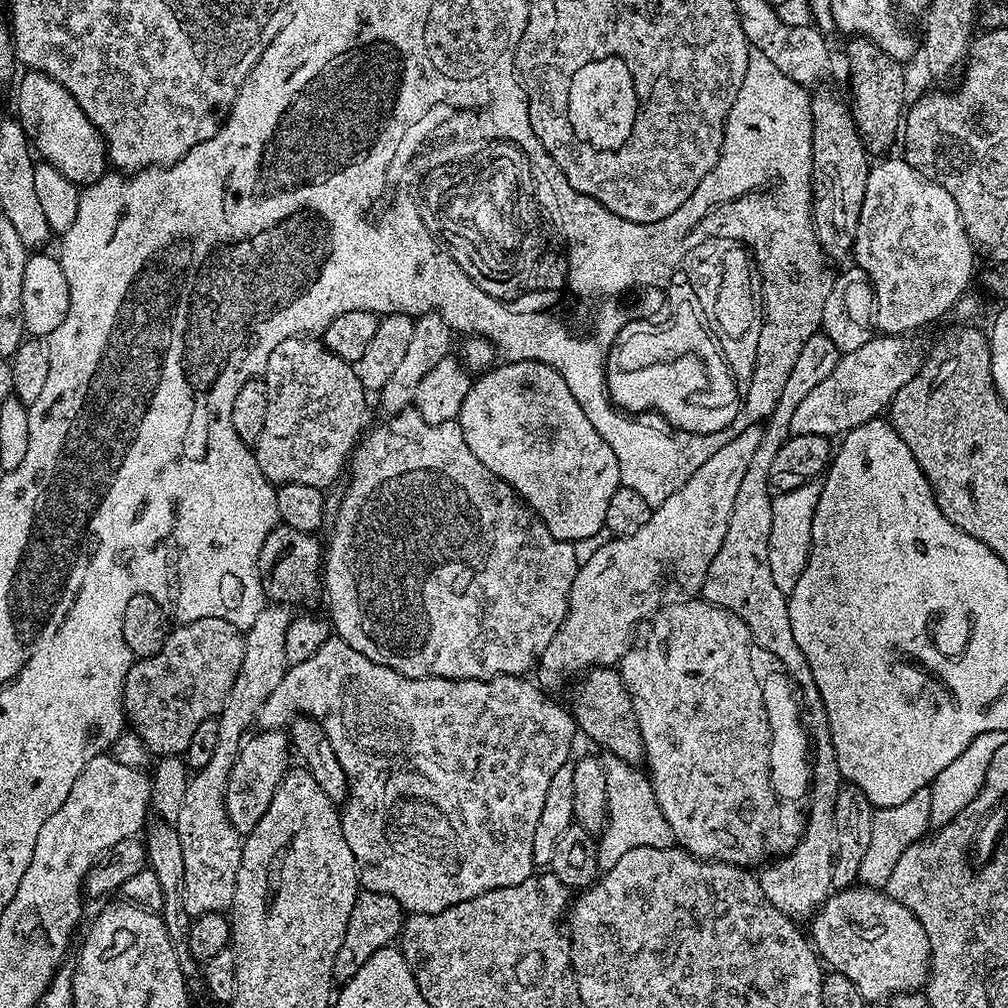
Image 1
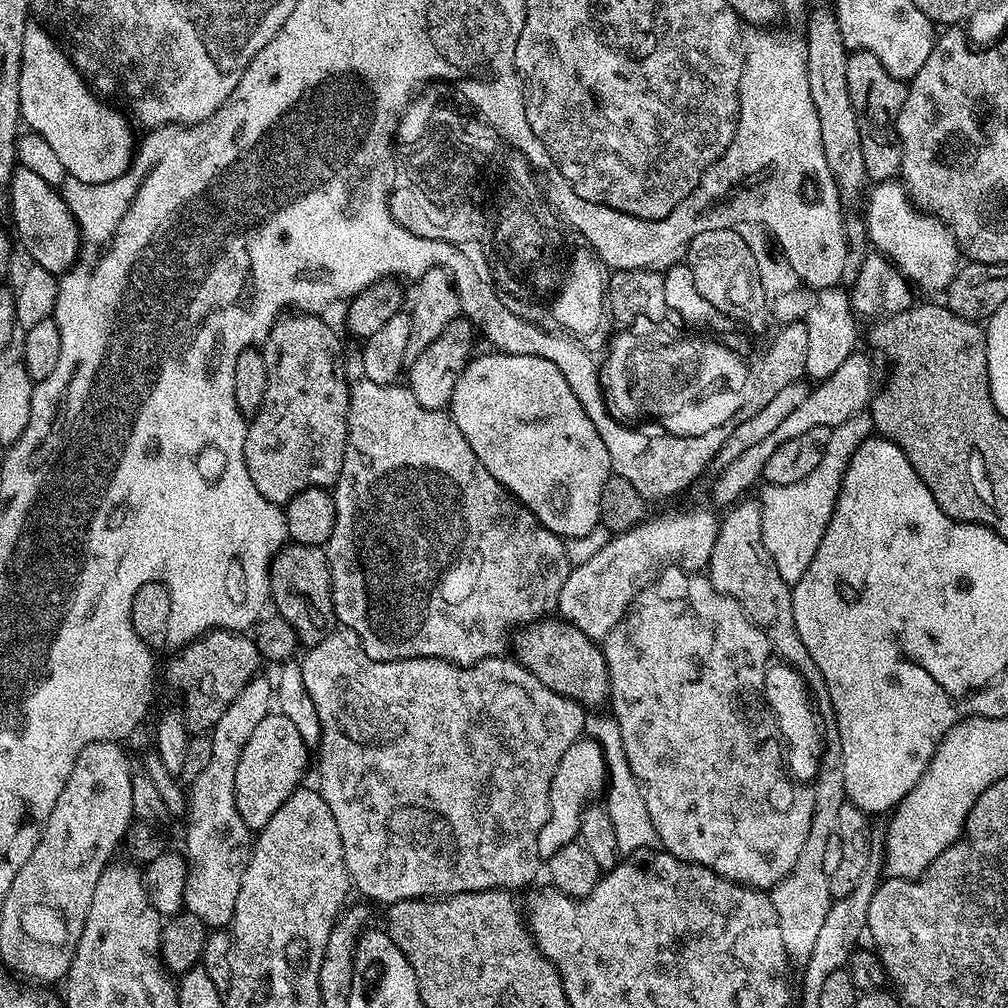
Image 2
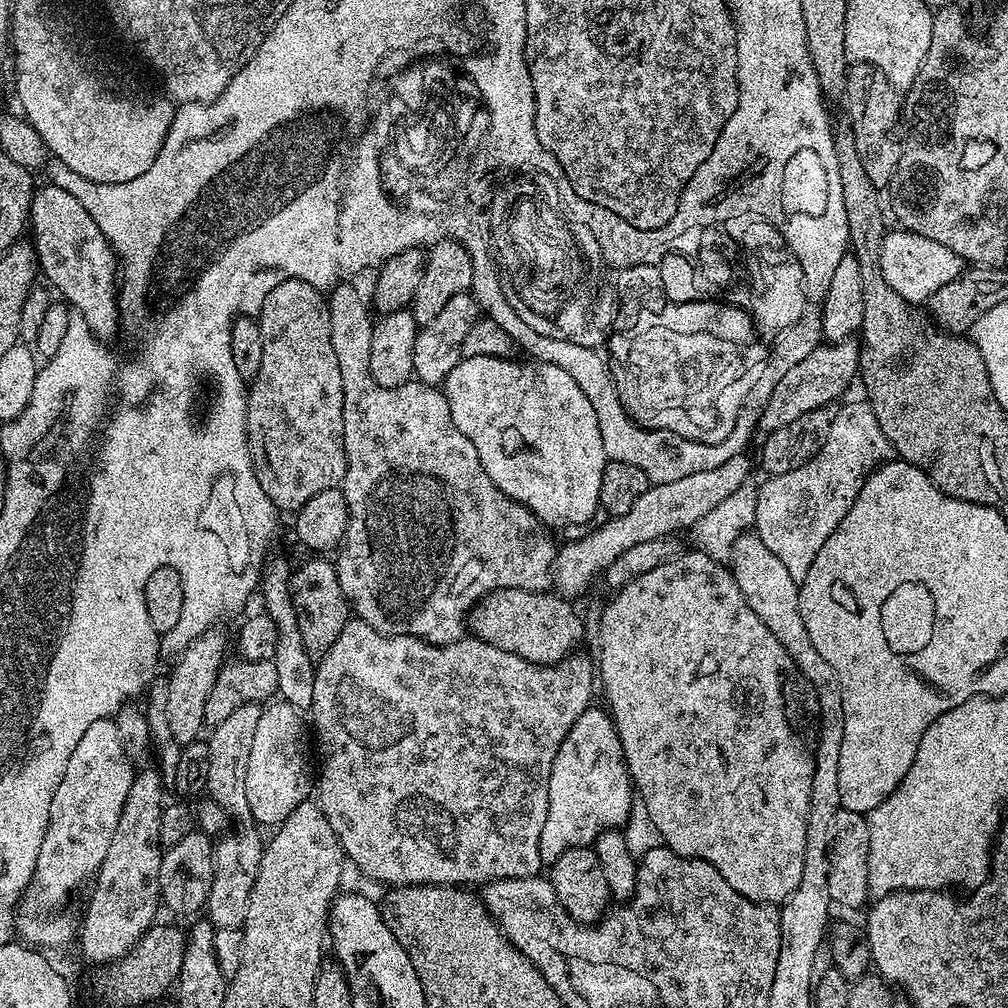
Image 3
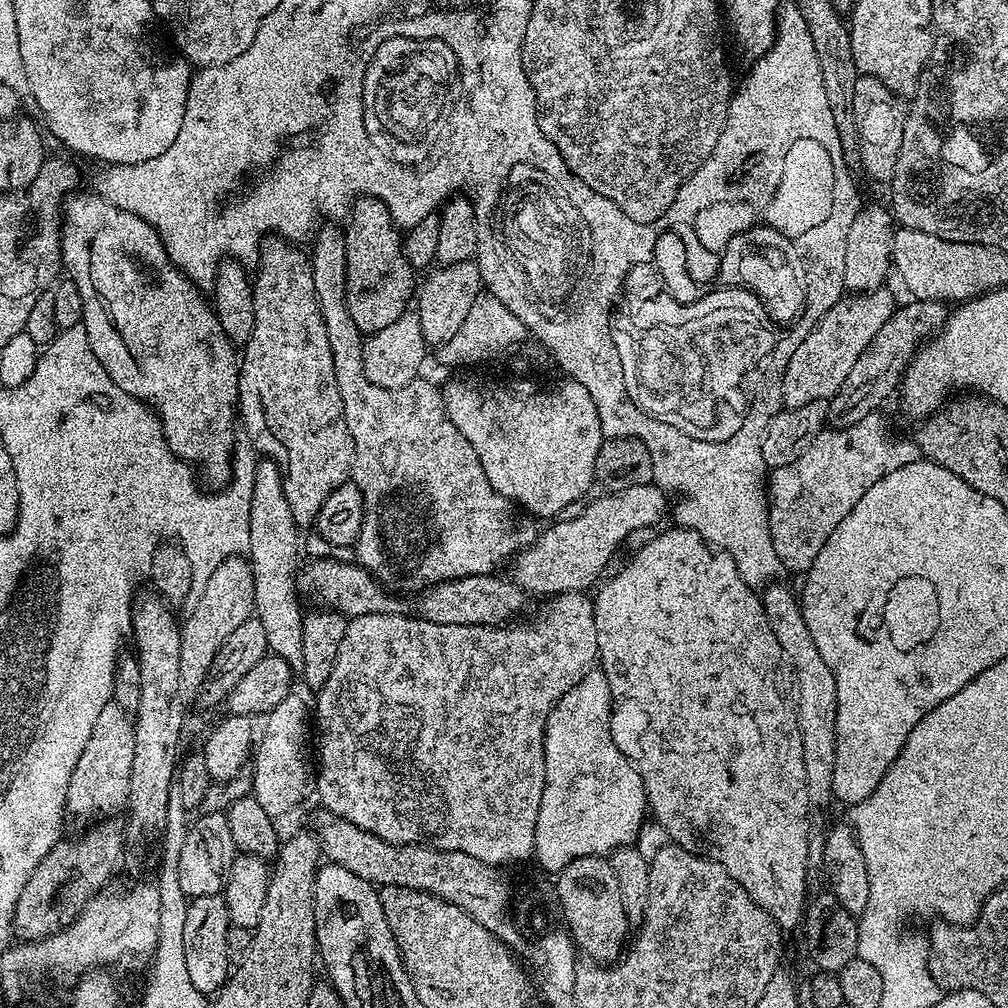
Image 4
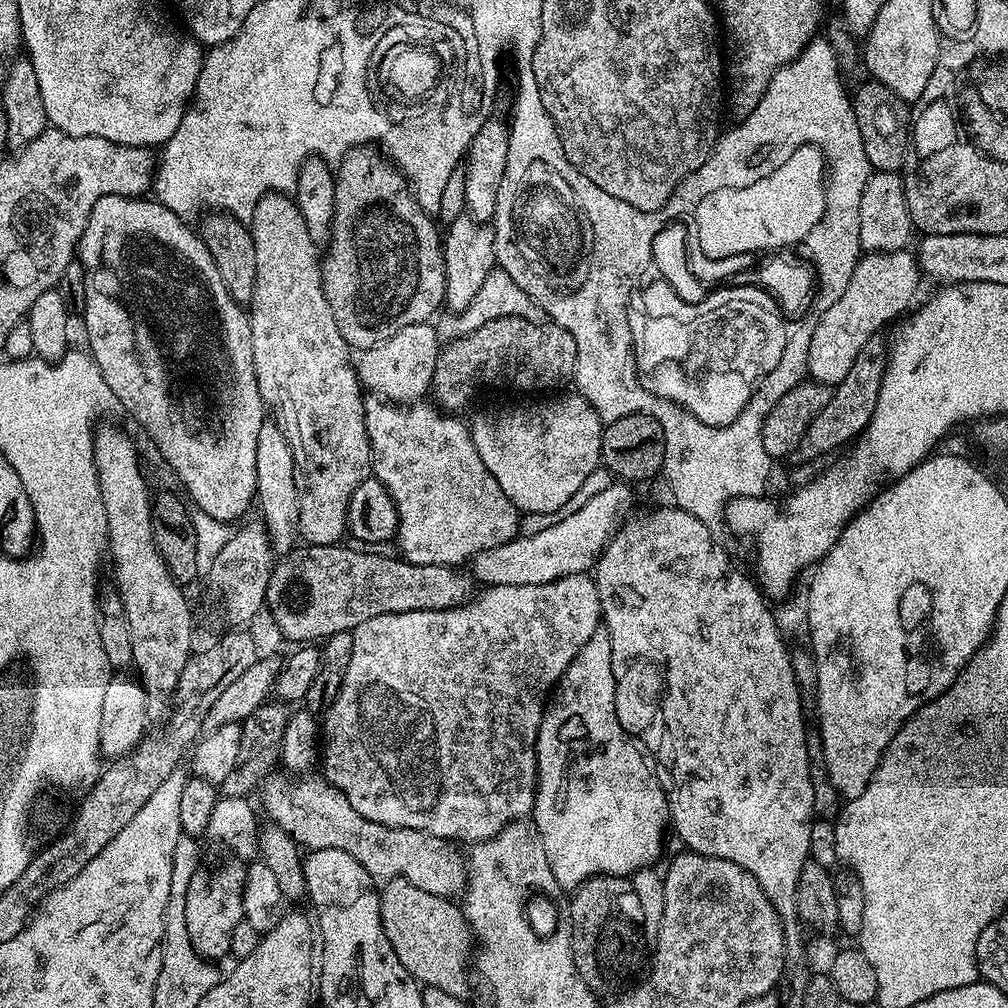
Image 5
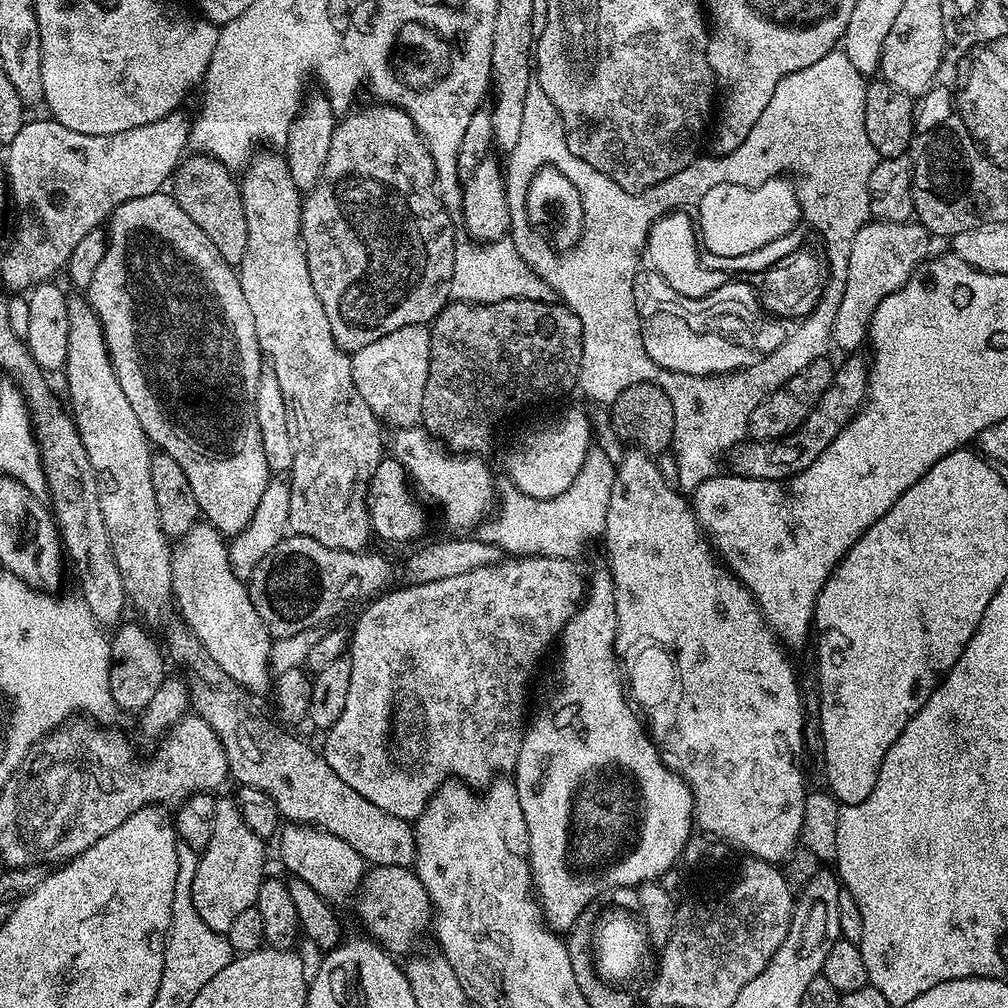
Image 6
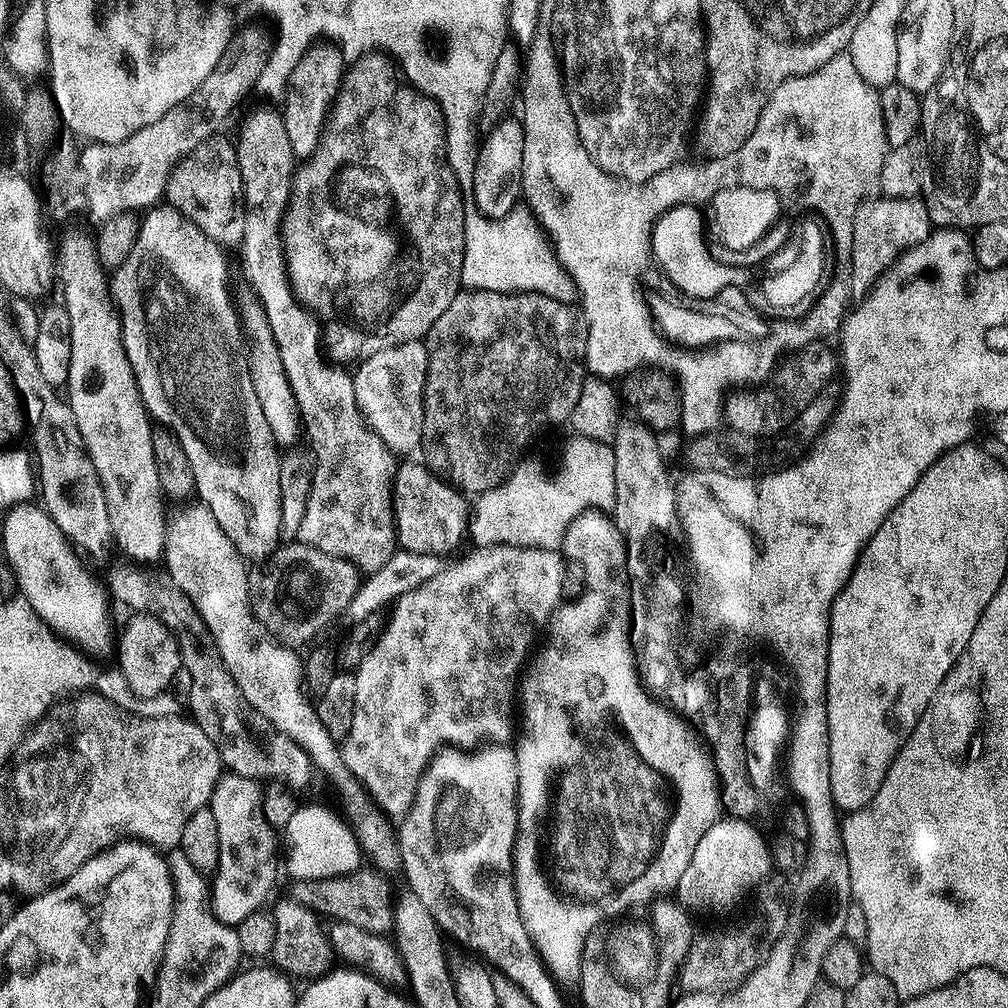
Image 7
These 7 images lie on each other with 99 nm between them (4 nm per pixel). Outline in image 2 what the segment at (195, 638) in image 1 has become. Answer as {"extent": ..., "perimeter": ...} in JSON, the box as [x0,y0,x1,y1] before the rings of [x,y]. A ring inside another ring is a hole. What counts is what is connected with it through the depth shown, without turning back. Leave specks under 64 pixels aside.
{"extent":[164,629,262,734],"perimeter":[[[211,629],[196,639],[169,662],[164,680],[184,699],[182,711],[189,729],[204,734],[214,727],[222,714],[226,714],[230,702],[234,702],[261,671],[262,657],[255,641],[245,633]]]}

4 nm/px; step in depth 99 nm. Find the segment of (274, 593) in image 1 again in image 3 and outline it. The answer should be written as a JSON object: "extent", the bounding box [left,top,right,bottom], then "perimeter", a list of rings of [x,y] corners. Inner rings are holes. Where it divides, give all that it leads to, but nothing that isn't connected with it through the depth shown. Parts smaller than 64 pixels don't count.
{"extent":[292,558,350,662],"perimeter":[[[308,558],[304,565],[292,573],[292,601],[294,614],[298,618],[298,631],[302,634],[302,646],[314,662],[321,658],[338,642],[338,634],[347,626],[350,619],[350,605],[338,586],[336,565],[328,558]]]}

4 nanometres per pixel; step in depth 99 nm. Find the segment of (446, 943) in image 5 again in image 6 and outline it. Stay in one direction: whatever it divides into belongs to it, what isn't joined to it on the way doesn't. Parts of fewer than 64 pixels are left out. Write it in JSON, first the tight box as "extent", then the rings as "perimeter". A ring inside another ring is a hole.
{"extent":[355,864,434,953],"perimeter":[[[381,864],[369,867],[365,871],[364,879],[360,881],[360,891],[355,897],[356,912],[364,923],[363,931],[375,940],[381,948],[389,953],[411,953],[420,935],[429,931],[434,920],[432,902],[426,892],[426,886],[417,878],[411,867],[399,864],[398,866],[382,866]]]}

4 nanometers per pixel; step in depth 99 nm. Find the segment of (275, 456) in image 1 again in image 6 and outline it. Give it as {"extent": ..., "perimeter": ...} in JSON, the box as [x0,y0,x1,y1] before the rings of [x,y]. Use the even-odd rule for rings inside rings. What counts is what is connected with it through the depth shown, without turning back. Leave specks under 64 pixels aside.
{"extent":[238,151,386,552],"perimeter":[[[257,151],[249,159],[243,169],[242,179],[239,181],[240,193],[242,194],[242,206],[246,210],[246,254],[238,266],[238,275],[242,294],[246,294],[246,303],[250,305],[250,314],[254,314],[254,334],[260,343],[260,350],[267,367],[278,378],[278,386],[282,386],[282,394],[288,403],[288,421],[292,424],[292,445],[294,446],[294,458],[290,469],[290,481],[292,497],[290,498],[289,522],[287,531],[293,536],[305,536],[314,538],[314,542],[322,542],[322,546],[330,546],[334,550],[343,552],[359,552],[367,549],[368,535],[373,535],[372,523],[368,517],[368,483],[374,478],[374,470],[378,470],[381,460],[386,456],[386,440],[380,437],[381,421],[362,402],[362,394],[358,394],[358,386],[354,386],[354,374],[352,373],[352,358],[347,352],[343,352],[336,344],[334,334],[330,330],[330,318],[326,318],[326,310],[322,310],[322,302],[318,302],[318,294],[314,294],[314,282],[310,282],[310,270],[306,266],[306,254],[304,243],[300,240],[300,205],[302,192],[294,186],[294,178],[290,174],[290,166],[279,151]]]}

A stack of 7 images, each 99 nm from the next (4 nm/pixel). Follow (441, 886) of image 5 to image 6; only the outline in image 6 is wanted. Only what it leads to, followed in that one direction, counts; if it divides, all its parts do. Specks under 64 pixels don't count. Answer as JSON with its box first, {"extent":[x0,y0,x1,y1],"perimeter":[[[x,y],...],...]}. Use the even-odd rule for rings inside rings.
{"extent":[166,623,416,866],"perimeter":[[[186,623],[171,624],[167,625],[167,628],[169,627],[168,648],[166,644],[167,655],[171,659],[173,656],[188,671],[186,680],[190,685],[190,700],[195,715],[204,719],[218,734],[218,738],[226,750],[228,771],[233,781],[236,779],[240,786],[247,786],[256,789],[257,792],[270,794],[270,798],[285,821],[315,826],[350,842],[350,846],[354,846],[354,850],[369,865],[398,866],[402,864],[408,866],[415,861],[416,834],[409,821],[394,818],[394,814],[386,814],[386,810],[378,810],[378,806],[374,806],[374,802],[366,802],[366,798],[362,798],[362,794],[358,794],[358,790],[350,790],[350,786],[346,786],[346,782],[342,782],[342,778],[338,778],[338,774],[334,774],[334,770],[330,770],[330,766],[317,749],[315,752],[310,745],[303,744],[296,736],[291,736],[293,733],[285,730],[279,723],[273,722],[271,719],[268,721],[251,704],[251,700],[254,700],[253,693],[246,691],[238,682],[234,682],[234,678],[230,678],[230,674],[226,674],[226,670],[222,670],[222,666],[218,666],[218,662],[214,662],[214,658],[210,658],[210,650],[206,650],[206,646]]]}

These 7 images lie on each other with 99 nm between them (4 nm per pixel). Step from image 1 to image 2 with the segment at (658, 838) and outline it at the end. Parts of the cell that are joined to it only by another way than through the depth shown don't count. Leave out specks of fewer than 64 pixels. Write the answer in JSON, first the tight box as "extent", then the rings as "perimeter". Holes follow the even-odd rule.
{"extent":[584,710,659,855],"perimeter":[[[598,710],[589,711],[584,718],[584,732],[591,739],[599,742],[603,750],[603,758],[607,764],[608,778],[604,794],[605,808],[610,814],[610,820],[614,823],[614,834],[618,841],[617,849],[621,855],[639,852],[644,848],[656,848],[659,845],[657,831],[647,813],[644,792],[640,788],[633,770],[626,759],[626,750],[622,743],[621,728],[617,724],[616,717],[611,713]]]}

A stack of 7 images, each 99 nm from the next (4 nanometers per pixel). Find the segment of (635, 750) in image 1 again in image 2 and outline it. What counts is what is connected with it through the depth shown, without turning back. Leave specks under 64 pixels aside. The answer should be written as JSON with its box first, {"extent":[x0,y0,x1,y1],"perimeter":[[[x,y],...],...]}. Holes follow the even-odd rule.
{"extent":[514,618,612,710],"perimeter":[[[545,618],[527,625],[519,636],[520,641],[514,644],[514,659],[530,670],[542,686],[550,686],[550,690],[560,696],[577,700],[588,710],[596,710],[602,706],[599,704],[609,703],[612,687],[604,651],[588,635],[582,634],[582,630],[563,618]]]}

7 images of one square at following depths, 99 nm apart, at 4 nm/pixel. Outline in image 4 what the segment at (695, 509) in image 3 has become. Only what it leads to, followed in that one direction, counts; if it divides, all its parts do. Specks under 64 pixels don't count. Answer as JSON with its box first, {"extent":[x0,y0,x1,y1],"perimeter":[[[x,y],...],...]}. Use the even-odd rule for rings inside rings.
{"extent":[510,484,667,598],"perimeter":[[[655,484],[632,486],[620,493],[601,495],[602,498],[590,503],[580,515],[568,520],[561,519],[537,537],[530,547],[525,548],[512,562],[513,572],[510,573],[513,583],[525,592],[536,592],[543,598],[568,592],[584,592],[591,589],[600,579],[600,574],[613,558],[622,542],[634,532],[656,523],[666,510],[667,493]]]}

